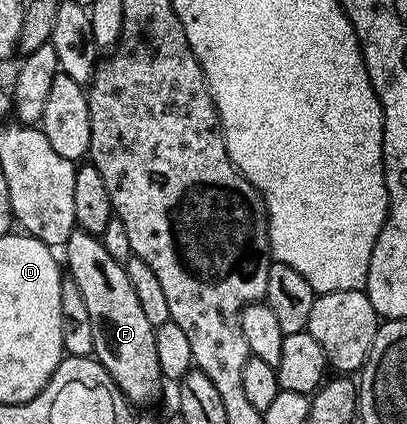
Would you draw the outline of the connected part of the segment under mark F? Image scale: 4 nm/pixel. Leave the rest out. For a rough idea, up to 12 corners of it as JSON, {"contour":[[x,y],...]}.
{"contour":[[75,229],[68,276],[92,320],[93,357],[127,403],[162,378],[156,327],[123,263]]}

